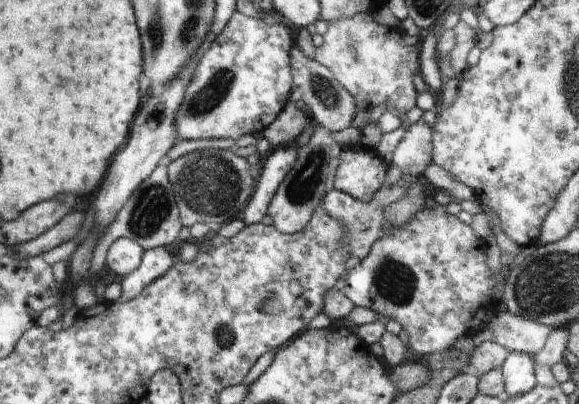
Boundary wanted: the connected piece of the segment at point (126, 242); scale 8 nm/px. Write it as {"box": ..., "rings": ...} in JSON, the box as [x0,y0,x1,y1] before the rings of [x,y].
{"box":[106,238,142,274],"rings":[[[119,238],[107,250],[106,264],[116,274],[134,273],[142,262],[142,247],[132,239]]]}

